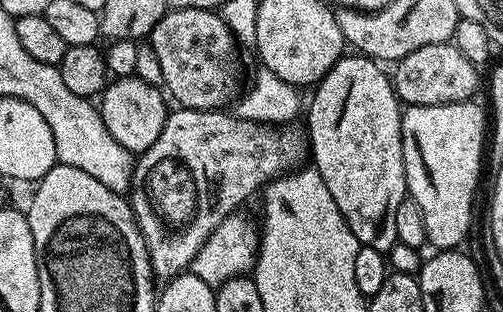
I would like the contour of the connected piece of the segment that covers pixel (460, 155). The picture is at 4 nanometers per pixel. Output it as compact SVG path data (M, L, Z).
M465 101L463 103L443 103L433 107L413 107L411 105L403 108L400 116L400 132L402 133L402 157L404 158L404 172L406 173L406 185L408 195L422 209L422 217L426 221L426 233L428 243L436 249L456 249L461 246L460 242L468 235L472 227L472 198L476 195L476 182L480 179L480 158L486 155L486 127L484 131L484 111L476 104L476 101Z

